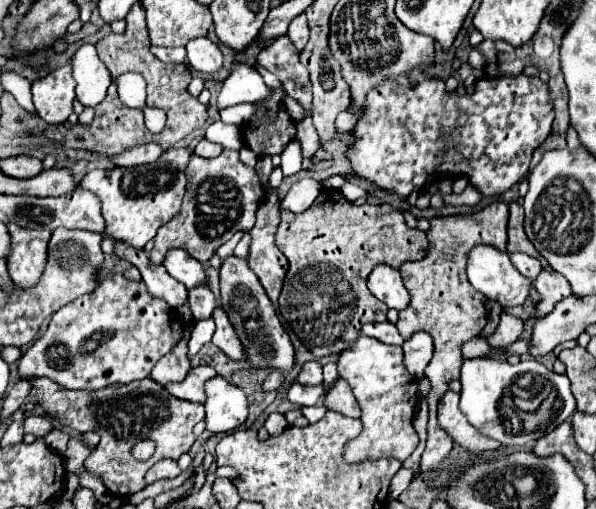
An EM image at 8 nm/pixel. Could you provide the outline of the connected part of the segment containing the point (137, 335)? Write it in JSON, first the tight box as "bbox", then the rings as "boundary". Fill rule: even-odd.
{"bbox":[20,273,184,391],"boundary":[[[108,273],[98,281],[94,291],[70,301],[62,309],[58,309],[44,335],[34,341],[34,345],[20,359],[20,377],[48,377],[56,381],[64,389],[88,389],[98,391],[110,385],[124,385],[132,381],[146,379],[152,367],[160,357],[170,353],[178,339],[182,339],[184,319],[176,309],[172,309],[166,301],[156,299],[148,293],[142,281],[134,281],[124,277],[122,273]]]}

